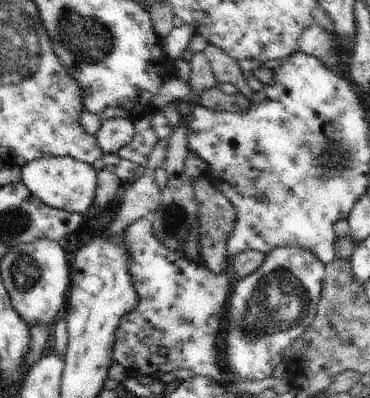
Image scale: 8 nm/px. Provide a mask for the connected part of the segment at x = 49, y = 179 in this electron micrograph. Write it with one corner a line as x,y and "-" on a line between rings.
47,156
26,163
21,171
20,181
44,204
54,208
77,212
83,216
96,196
98,171
90,163
69,156

